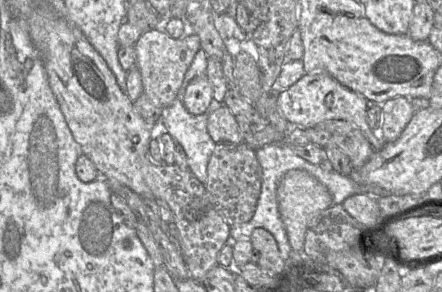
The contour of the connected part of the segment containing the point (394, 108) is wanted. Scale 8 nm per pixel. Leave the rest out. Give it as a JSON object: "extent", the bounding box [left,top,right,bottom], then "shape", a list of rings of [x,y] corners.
{"extent":[380,96,414,142],"shape":[[[397,96],[382,105],[380,136],[385,142],[396,141],[414,115],[412,98]]]}

